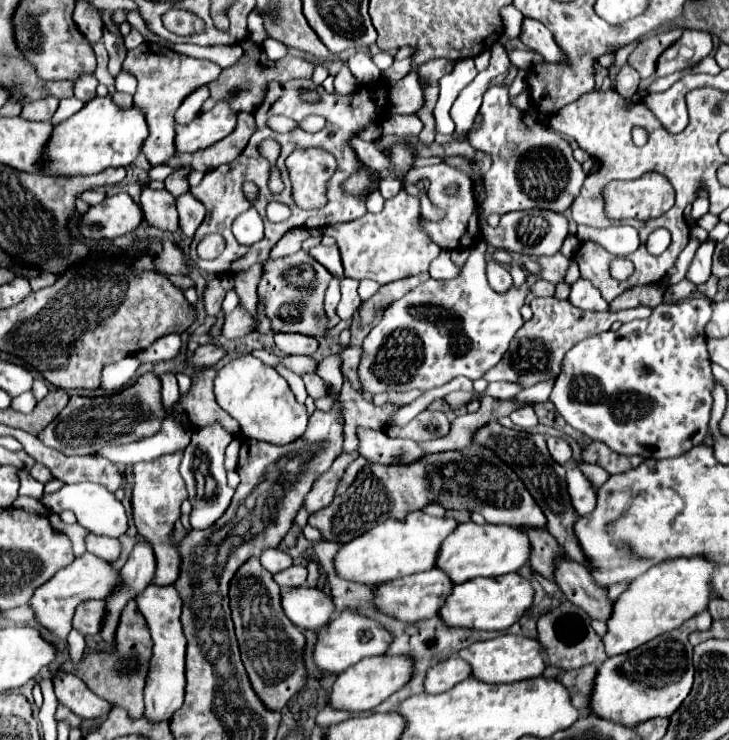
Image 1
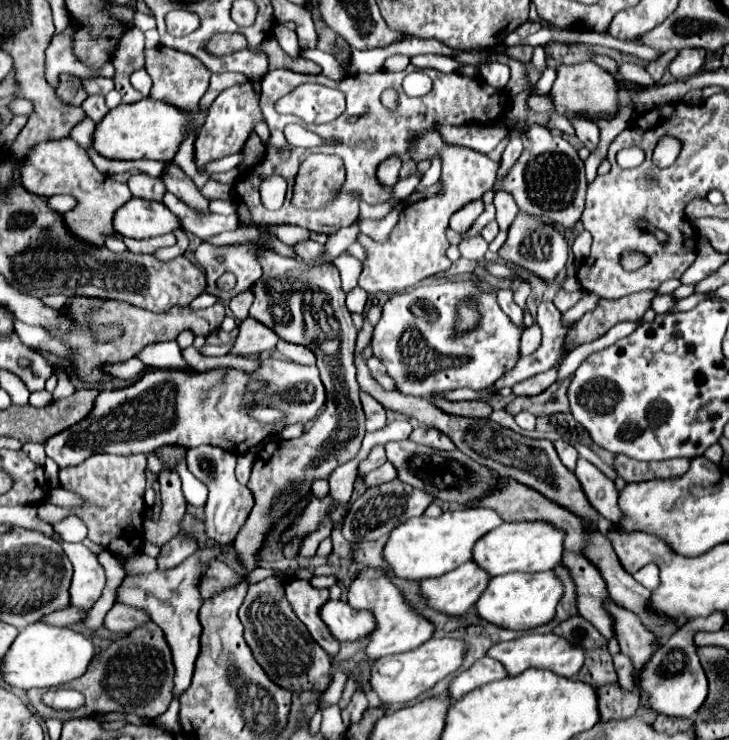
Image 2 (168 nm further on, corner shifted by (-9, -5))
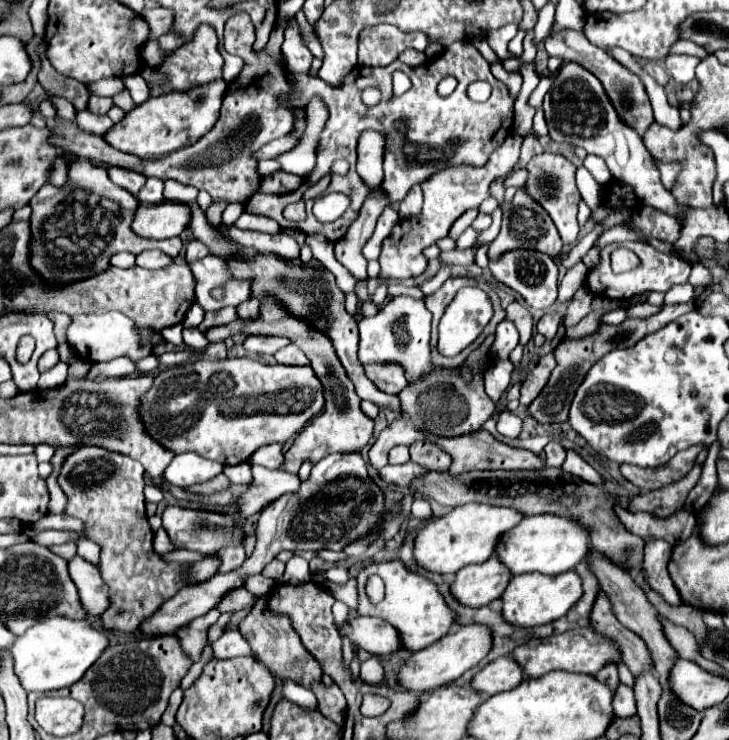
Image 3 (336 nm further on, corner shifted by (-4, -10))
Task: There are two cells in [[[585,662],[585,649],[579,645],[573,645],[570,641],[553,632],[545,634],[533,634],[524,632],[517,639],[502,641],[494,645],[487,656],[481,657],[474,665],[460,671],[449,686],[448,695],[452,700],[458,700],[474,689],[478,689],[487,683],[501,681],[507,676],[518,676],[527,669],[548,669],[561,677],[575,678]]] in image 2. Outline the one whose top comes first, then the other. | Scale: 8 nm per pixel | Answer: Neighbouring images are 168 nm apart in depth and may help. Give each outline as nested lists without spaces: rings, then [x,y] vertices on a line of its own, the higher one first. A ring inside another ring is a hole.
[[[524,632],[517,639],[502,641],[487,651],[487,657],[500,661],[507,669],[508,676],[518,676],[527,669],[548,669],[561,677],[575,678],[585,662],[585,649],[573,645],[570,641],[553,632],[533,634]]]
[[[487,656],[481,657],[474,665],[462,669],[454,678],[448,689],[449,698],[458,700],[474,689],[493,681],[501,681],[507,676],[507,669],[500,661]]]

